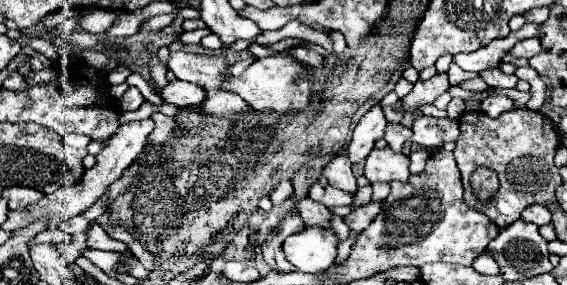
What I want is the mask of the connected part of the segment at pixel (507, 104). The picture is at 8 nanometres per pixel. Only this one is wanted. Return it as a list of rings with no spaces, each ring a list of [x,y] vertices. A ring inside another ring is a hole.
[[[497,94],[497,96],[487,96],[481,104],[481,110],[487,114],[487,116],[499,116],[507,110],[513,110],[517,108],[515,102],[509,98],[509,96],[503,96],[503,94]]]

